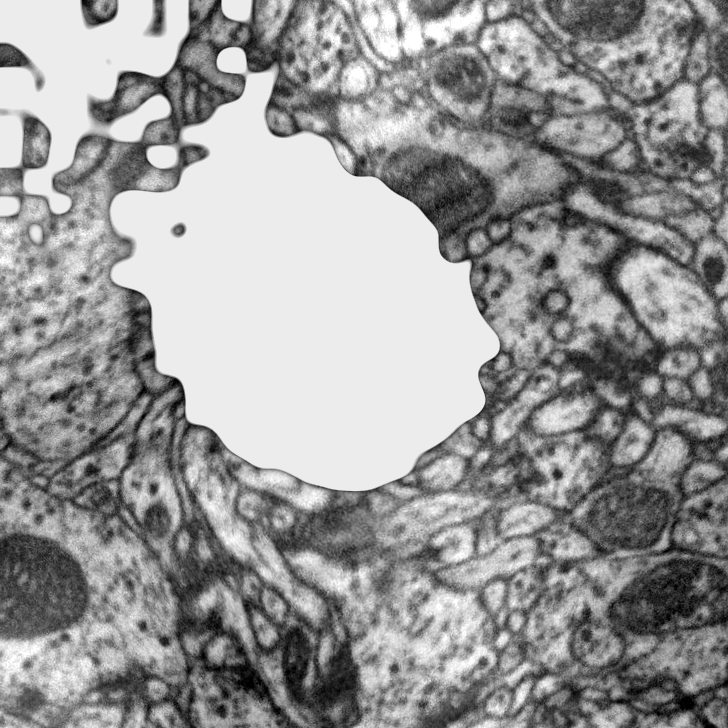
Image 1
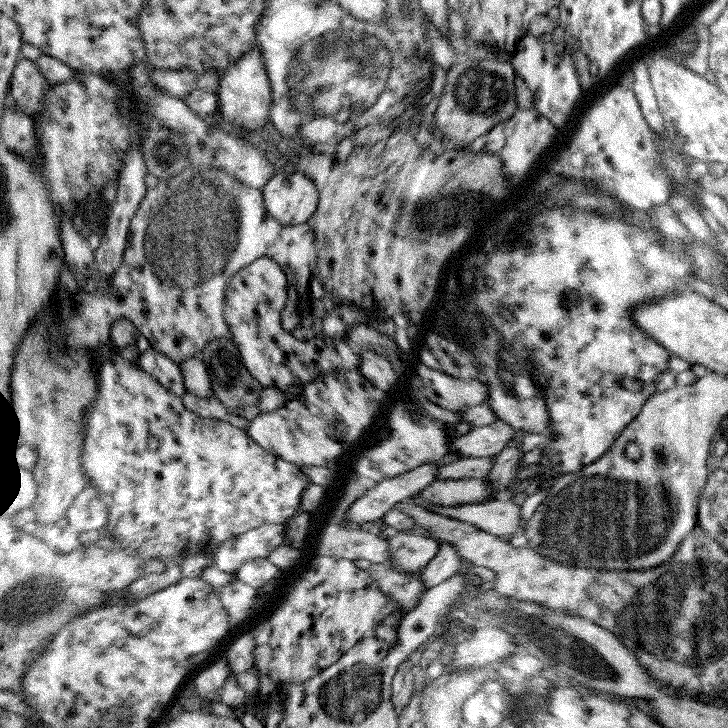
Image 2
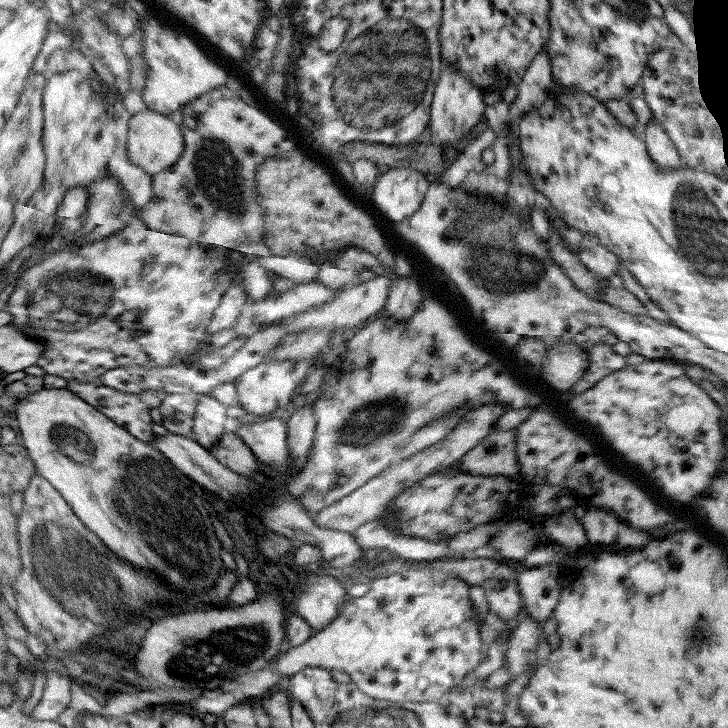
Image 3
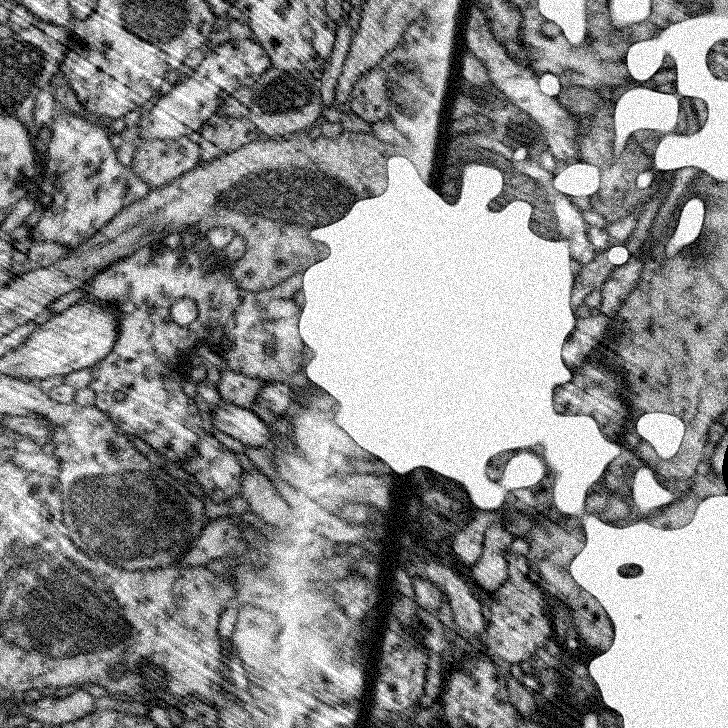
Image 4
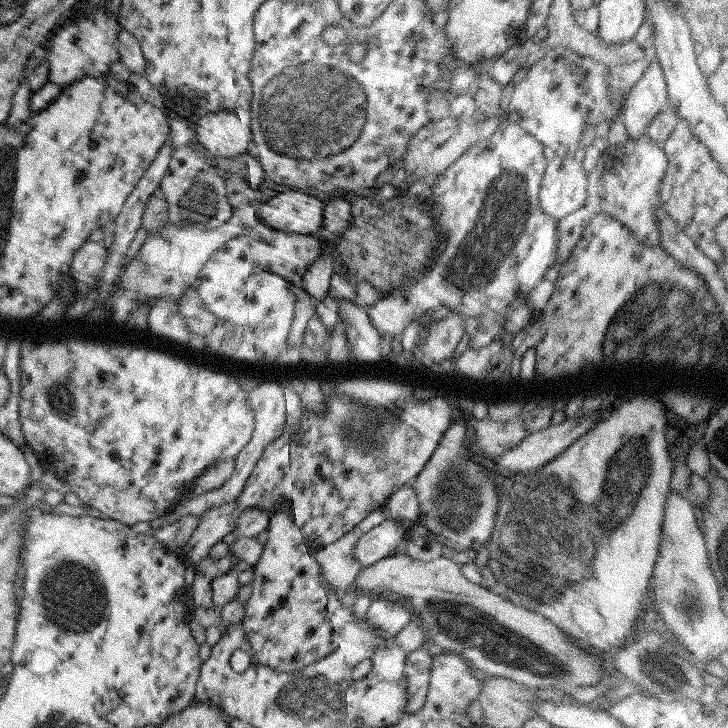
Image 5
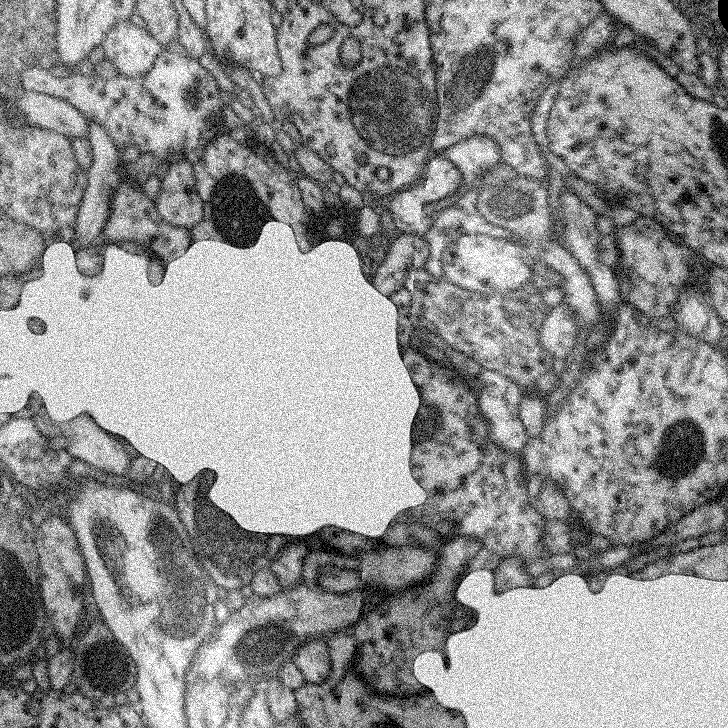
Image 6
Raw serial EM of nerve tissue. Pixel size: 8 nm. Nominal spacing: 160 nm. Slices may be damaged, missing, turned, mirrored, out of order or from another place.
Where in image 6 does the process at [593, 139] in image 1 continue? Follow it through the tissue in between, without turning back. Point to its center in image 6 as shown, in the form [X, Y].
[179, 205]

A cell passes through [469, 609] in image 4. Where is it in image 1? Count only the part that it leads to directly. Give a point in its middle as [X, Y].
[224, 652]

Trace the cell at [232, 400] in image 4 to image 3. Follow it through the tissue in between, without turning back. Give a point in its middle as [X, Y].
[179, 409]

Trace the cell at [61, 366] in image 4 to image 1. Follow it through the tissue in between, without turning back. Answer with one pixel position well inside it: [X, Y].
[669, 300]

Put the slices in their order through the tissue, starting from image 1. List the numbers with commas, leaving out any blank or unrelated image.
1, 4, 2, 3, 5, 6

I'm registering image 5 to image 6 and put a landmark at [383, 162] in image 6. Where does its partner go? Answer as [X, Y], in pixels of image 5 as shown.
[324, 166]

